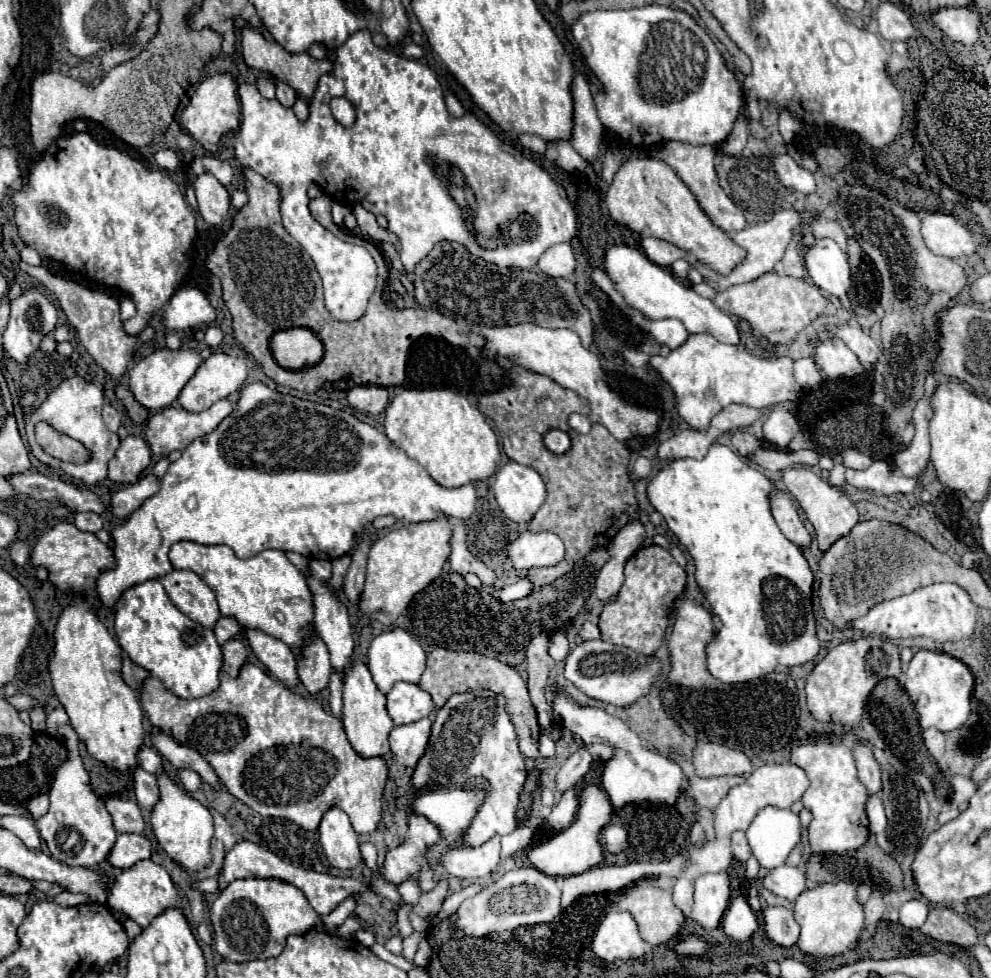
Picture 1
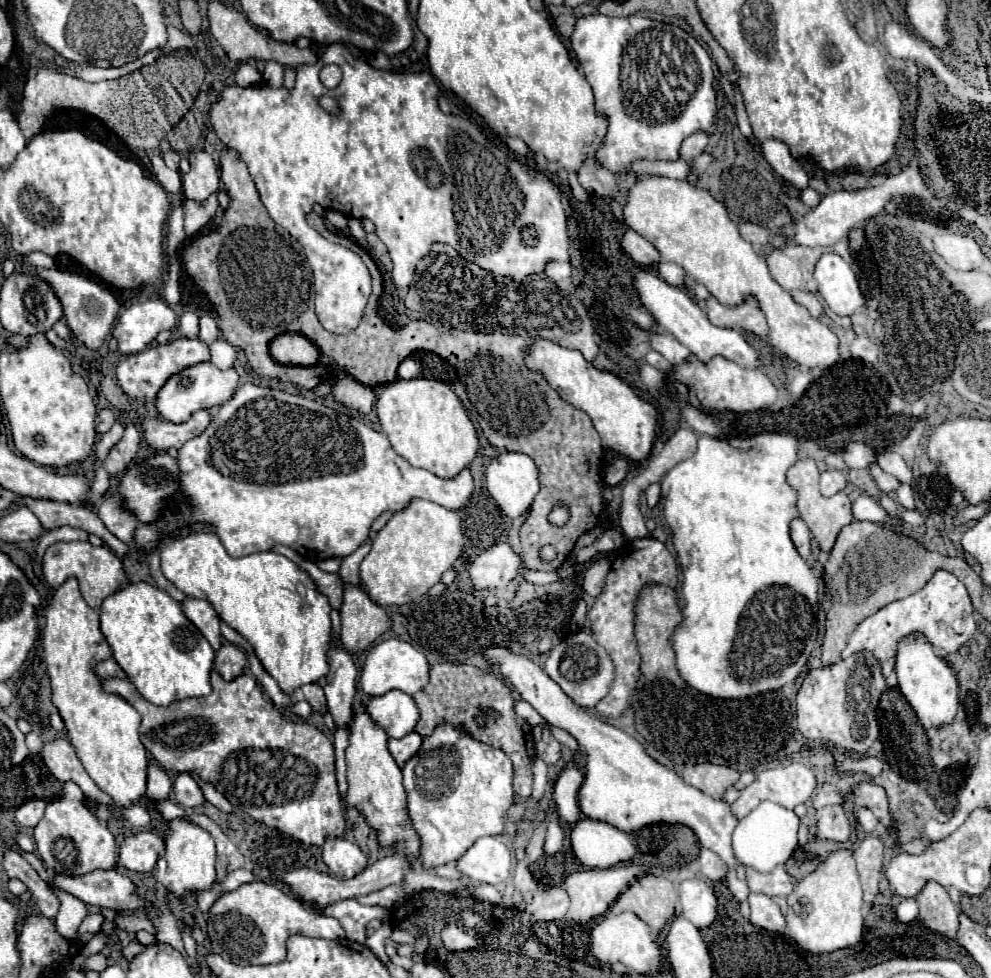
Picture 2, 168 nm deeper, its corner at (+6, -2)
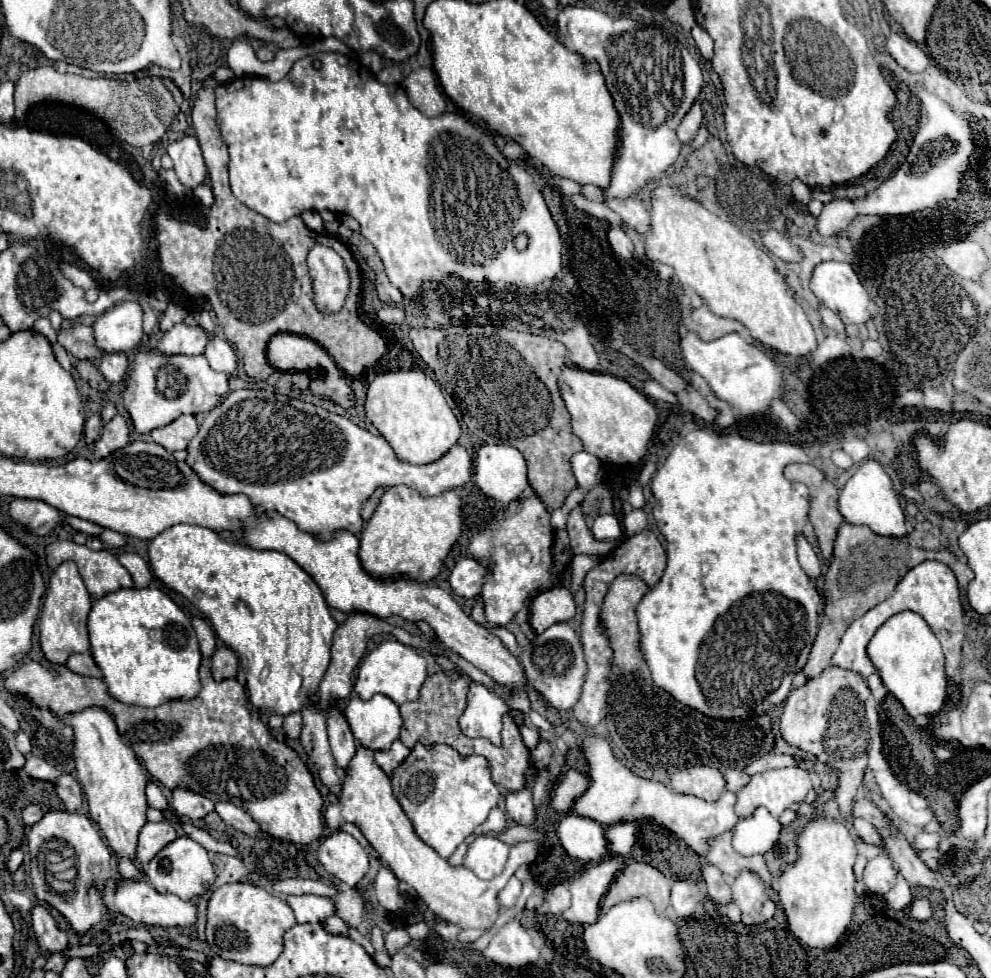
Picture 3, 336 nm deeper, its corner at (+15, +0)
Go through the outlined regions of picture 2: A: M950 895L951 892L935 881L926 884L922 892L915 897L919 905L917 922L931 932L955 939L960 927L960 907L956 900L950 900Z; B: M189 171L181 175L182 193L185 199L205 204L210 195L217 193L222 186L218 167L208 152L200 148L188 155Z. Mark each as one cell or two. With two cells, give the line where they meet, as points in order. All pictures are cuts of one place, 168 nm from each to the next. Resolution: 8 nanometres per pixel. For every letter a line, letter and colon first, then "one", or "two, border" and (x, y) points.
A: one
B: one

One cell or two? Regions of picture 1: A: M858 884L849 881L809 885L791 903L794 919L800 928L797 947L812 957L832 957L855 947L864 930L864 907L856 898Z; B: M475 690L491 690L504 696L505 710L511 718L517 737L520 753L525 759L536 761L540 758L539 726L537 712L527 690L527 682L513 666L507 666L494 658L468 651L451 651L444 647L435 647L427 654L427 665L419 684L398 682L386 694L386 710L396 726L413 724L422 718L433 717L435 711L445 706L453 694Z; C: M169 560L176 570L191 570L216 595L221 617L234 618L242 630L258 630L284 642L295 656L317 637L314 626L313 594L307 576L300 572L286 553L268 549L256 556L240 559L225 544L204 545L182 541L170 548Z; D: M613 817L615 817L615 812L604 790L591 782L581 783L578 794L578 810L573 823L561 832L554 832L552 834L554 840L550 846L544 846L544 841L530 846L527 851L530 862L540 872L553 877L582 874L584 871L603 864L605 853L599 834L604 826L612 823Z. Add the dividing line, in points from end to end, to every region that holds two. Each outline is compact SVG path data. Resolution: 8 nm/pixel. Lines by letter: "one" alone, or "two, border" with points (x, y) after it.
A: one
B: two, border (418, 685), (429, 695), (435, 710)
C: one
D: one

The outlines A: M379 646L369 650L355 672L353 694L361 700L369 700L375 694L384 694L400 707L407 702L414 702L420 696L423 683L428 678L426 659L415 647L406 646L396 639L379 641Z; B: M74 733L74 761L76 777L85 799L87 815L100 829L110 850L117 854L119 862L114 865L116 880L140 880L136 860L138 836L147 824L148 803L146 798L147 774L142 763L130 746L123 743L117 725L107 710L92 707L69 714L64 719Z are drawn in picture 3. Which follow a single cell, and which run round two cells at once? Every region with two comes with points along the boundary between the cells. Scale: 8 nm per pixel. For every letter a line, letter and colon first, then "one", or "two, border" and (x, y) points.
A: one
B: one

